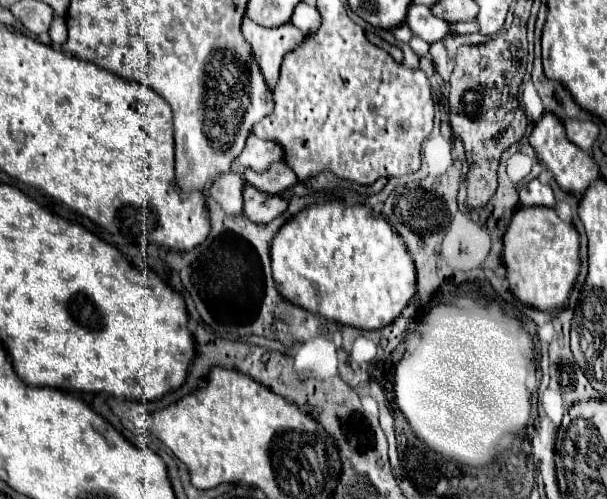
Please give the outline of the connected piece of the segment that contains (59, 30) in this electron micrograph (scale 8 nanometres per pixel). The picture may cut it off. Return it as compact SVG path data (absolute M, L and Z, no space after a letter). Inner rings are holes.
M54 16L54 22L50 26L50 38L56 46L62 46L66 42L66 20L62 16Z

